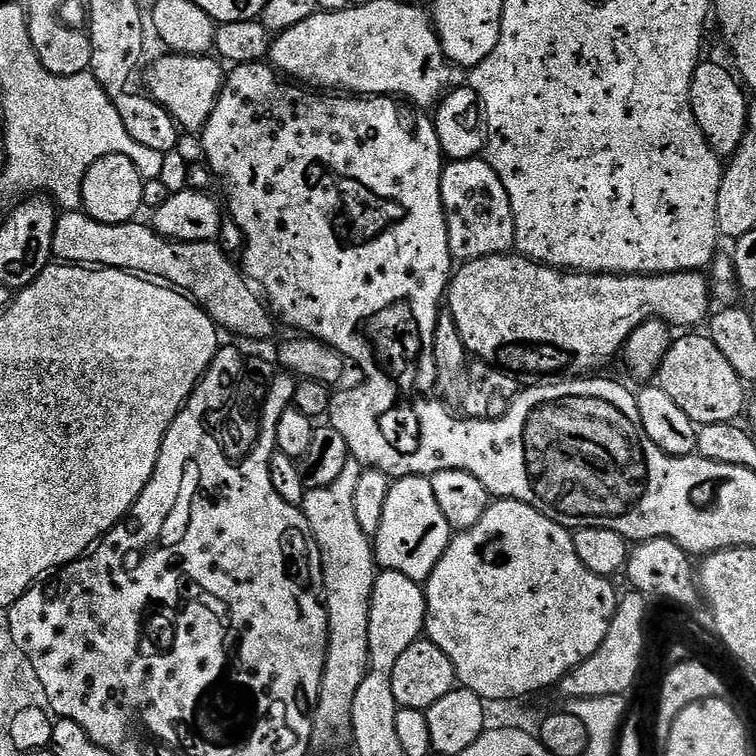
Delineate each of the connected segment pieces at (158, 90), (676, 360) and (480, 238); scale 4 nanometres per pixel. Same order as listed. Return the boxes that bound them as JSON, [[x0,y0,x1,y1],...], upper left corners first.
[[147,54,226,134],[658,334,746,426],[440,158,516,262]]

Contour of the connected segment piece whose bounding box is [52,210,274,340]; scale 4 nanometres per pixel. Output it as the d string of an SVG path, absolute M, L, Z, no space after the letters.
M83 211L64 212L57 219L54 230L53 257L57 261L73 266L91 266L94 268L112 268L119 265L125 268L139 269L142 272L160 273L169 280L191 288L193 299L207 312L210 319L225 333L233 332L236 336L245 336L248 340L264 340L272 332L274 316L267 303L258 295L257 289L245 278L244 274L234 265L232 260L219 248L216 242L198 242L197 244L183 244L177 240L167 240L159 236L156 229L147 223L133 222L131 224L103 224L92 220Z

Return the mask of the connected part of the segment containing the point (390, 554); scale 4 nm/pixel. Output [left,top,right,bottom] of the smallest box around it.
[374,476,454,582]

